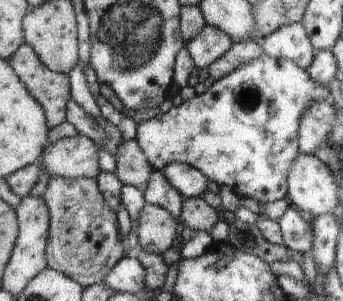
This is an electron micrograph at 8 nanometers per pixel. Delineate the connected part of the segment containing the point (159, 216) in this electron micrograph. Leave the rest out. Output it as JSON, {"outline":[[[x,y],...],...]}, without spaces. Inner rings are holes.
{"outline":[[[144,204],[138,218],[138,248],[148,254],[162,255],[172,247],[178,222],[174,216],[158,205]]]}

